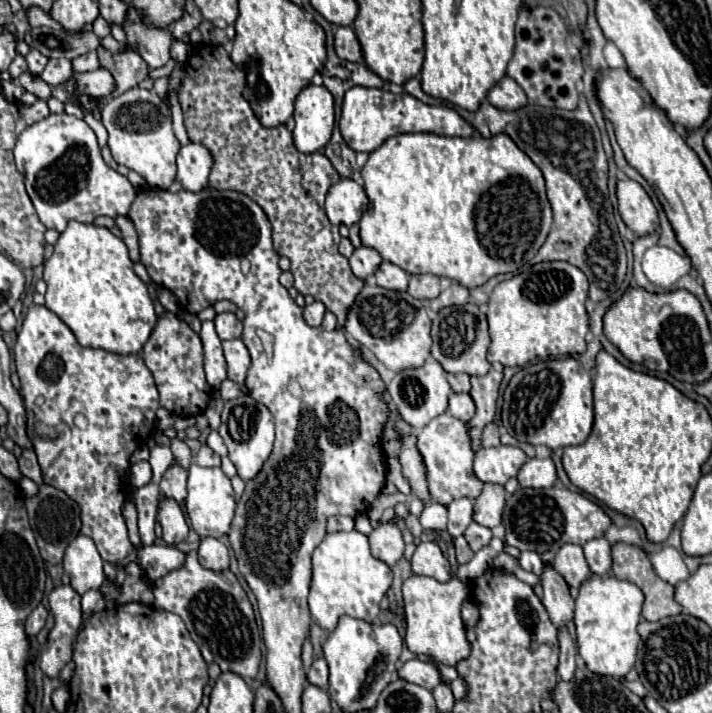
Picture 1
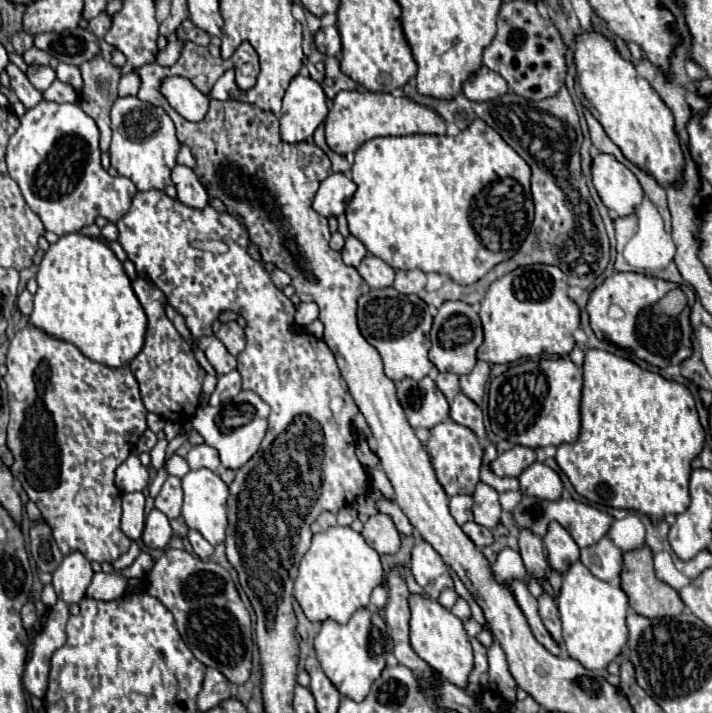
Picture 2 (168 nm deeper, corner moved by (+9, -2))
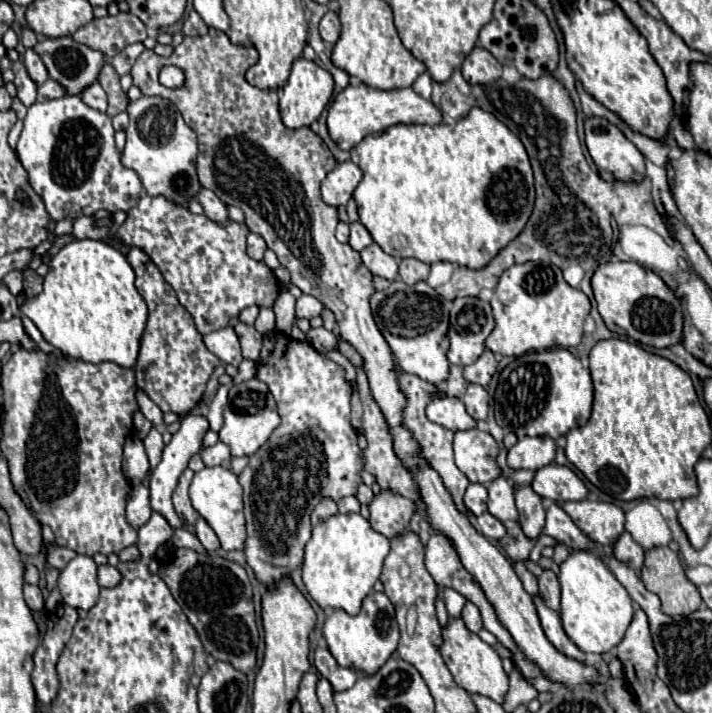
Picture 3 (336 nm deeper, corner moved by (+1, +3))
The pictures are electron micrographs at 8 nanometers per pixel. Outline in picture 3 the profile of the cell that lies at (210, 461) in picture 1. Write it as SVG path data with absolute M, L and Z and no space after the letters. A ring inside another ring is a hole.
M217 443L213 447L207 447L207 449L201 449L201 457L203 457L203 463L207 467L215 467L215 465L221 465L225 469L231 469L231 453L229 453L229 447L225 443Z

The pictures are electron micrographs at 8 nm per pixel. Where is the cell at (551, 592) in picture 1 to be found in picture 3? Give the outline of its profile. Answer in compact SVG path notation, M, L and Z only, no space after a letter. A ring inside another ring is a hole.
M531 485L515 487L515 501L519 509L519 523L527 537L539 537L545 525L543 499L531 489Z

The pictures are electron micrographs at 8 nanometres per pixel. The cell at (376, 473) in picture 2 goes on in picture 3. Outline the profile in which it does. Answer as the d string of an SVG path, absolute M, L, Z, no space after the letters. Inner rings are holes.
M381 489L381 493L375 495L373 501L369 503L369 511L371 511L369 517L371 527L391 539L405 531L415 513L415 505L413 501L409 501L399 493Z

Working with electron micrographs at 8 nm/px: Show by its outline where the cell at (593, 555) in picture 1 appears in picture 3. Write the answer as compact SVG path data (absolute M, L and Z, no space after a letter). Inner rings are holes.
M625 531L617 541L615 541L615 551L613 551L613 555L619 559L619 561L623 561L623 563L627 563L633 571L639 571L641 569L641 565L643 565L643 555L645 555L645 549Z

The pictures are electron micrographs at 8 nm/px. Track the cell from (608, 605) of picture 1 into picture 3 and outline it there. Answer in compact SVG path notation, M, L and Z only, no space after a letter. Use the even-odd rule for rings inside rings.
M571 551L559 565L561 623L569 639L585 653L605 653L621 641L633 619L633 601L625 587L591 551Z

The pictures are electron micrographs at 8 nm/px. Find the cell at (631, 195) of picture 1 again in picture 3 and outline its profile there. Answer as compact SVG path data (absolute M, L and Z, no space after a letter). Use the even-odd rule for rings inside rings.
M603 117L585 119L585 145L599 169L607 169L615 179L643 179L645 157L619 131L617 125Z

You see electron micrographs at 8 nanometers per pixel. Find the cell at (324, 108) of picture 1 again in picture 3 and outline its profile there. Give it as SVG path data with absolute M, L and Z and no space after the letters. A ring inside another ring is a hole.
M299 57L299 59L293 61L291 75L289 75L287 83L283 85L283 95L279 97L281 119L291 129L307 127L313 121L317 121L317 117L327 107L327 103L331 101L331 97L333 97L333 77L329 75L329 71L325 71L323 67L319 67L315 61Z

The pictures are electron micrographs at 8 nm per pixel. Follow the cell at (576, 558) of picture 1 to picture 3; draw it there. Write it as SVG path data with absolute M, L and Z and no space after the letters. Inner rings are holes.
M551 503L547 507L543 533L555 537L559 543L567 545L569 549L589 549L591 545L589 539L581 533L581 529L571 521L571 517L557 503Z

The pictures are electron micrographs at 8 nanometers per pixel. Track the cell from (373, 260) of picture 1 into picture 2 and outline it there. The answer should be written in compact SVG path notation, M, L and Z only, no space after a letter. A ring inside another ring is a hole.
M349 236L347 240L345 240L345 248L343 248L343 262L347 264L347 266L359 266L361 264L361 260L367 256L367 248L355 238L355 236Z

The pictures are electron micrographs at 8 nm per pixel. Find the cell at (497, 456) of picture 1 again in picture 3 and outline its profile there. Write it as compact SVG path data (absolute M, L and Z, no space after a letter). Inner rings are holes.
M523 437L507 449L507 465L511 469L541 469L555 461L557 445L551 437Z

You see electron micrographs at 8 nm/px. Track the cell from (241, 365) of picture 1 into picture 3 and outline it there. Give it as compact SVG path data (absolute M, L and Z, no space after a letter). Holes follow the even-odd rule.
M223 327L223 329L217 329L217 331L211 331L203 337L207 349L211 353L215 353L223 363L229 363L229 365L239 365L243 361L243 355L241 355L241 347L239 347L239 337L235 333L233 327Z

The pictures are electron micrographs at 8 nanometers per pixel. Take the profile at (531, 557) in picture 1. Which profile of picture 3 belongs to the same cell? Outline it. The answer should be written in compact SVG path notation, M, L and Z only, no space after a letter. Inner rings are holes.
M517 561L517 563L515 563L515 573L517 573L517 577L521 579L523 589L525 589L531 597L535 597L535 595L539 593L539 589L537 589L537 577L531 575L531 573L525 569L523 561Z

